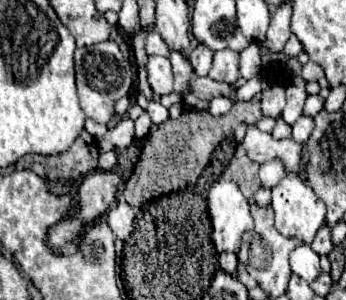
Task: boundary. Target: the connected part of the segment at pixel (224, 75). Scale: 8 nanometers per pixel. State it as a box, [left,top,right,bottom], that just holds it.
[208,49,240,83]

